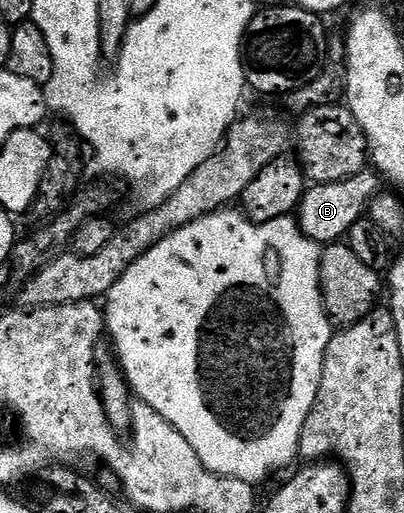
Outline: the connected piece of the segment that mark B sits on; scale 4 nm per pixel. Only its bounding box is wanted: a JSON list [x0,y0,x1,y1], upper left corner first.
[298,170,381,246]

